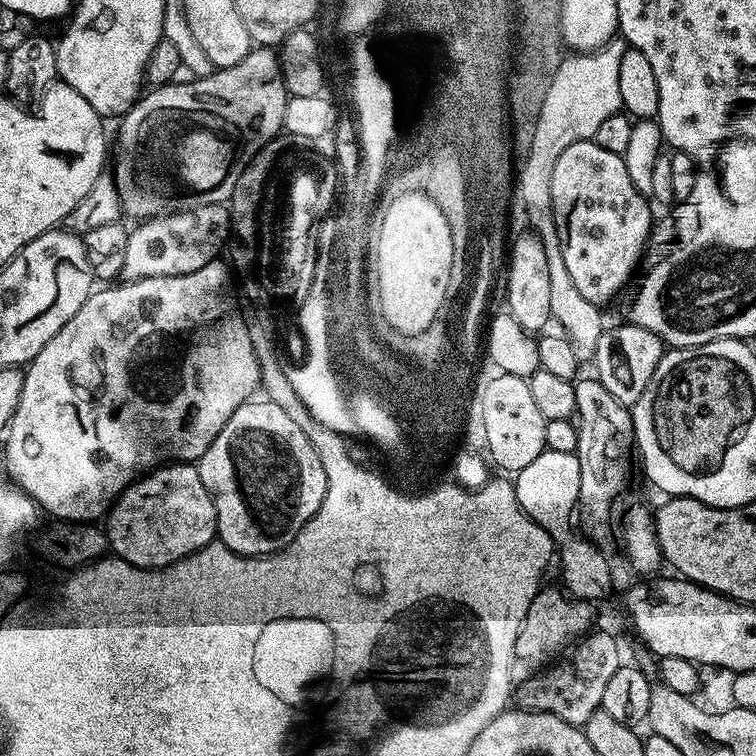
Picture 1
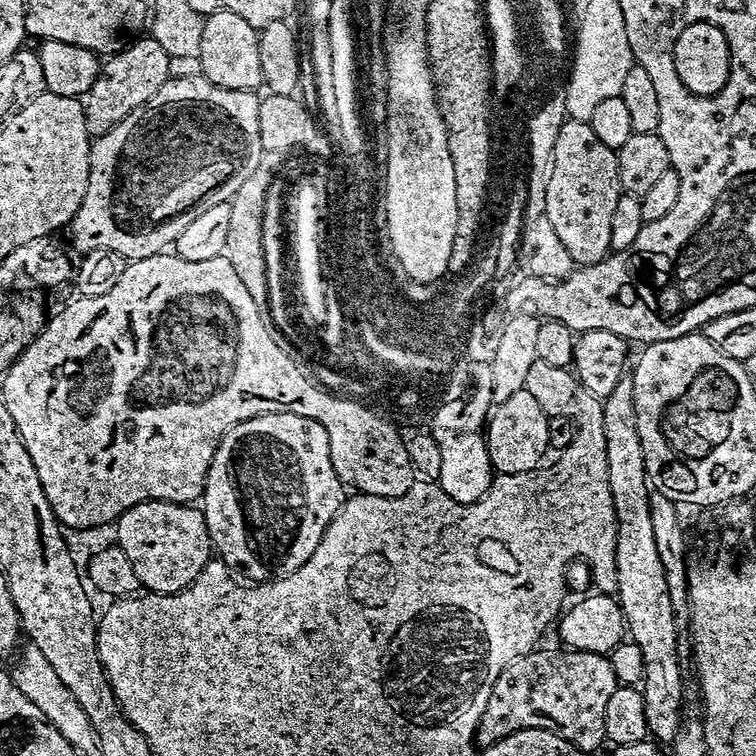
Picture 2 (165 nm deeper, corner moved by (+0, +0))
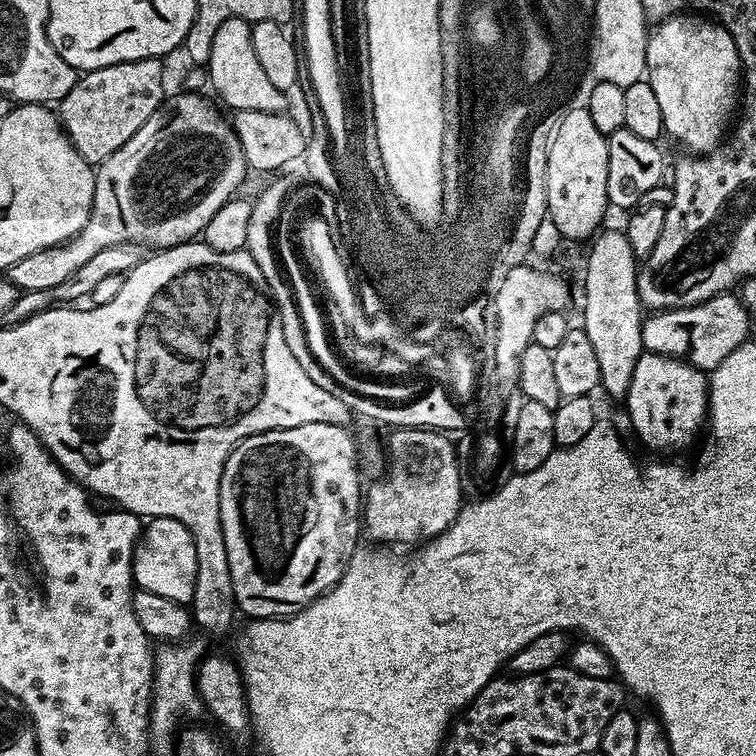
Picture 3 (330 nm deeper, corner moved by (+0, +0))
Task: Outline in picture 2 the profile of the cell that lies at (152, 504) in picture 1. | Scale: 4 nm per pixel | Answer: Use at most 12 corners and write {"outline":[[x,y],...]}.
{"outline":[[147,500],[114,521],[141,589],[180,592],[213,559],[199,507]]}

